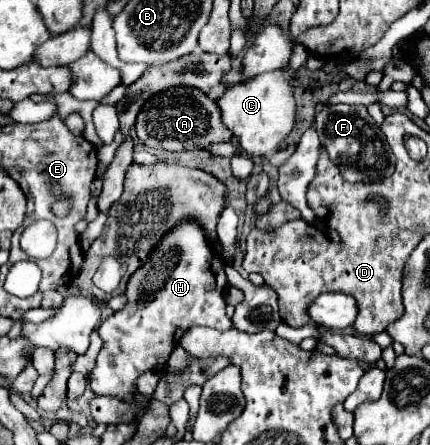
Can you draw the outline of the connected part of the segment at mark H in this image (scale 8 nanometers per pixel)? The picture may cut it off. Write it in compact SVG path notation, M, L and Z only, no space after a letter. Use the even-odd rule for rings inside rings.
M185 219L159 241L149 259L127 281L127 303L99 327L103 347L95 369L89 373L89 387L95 395L131 401L137 393L137 379L151 369L163 369L181 337L191 327L231 329L225 313L225 261L209 245L203 225ZM167 261L167 263L163 263Z

